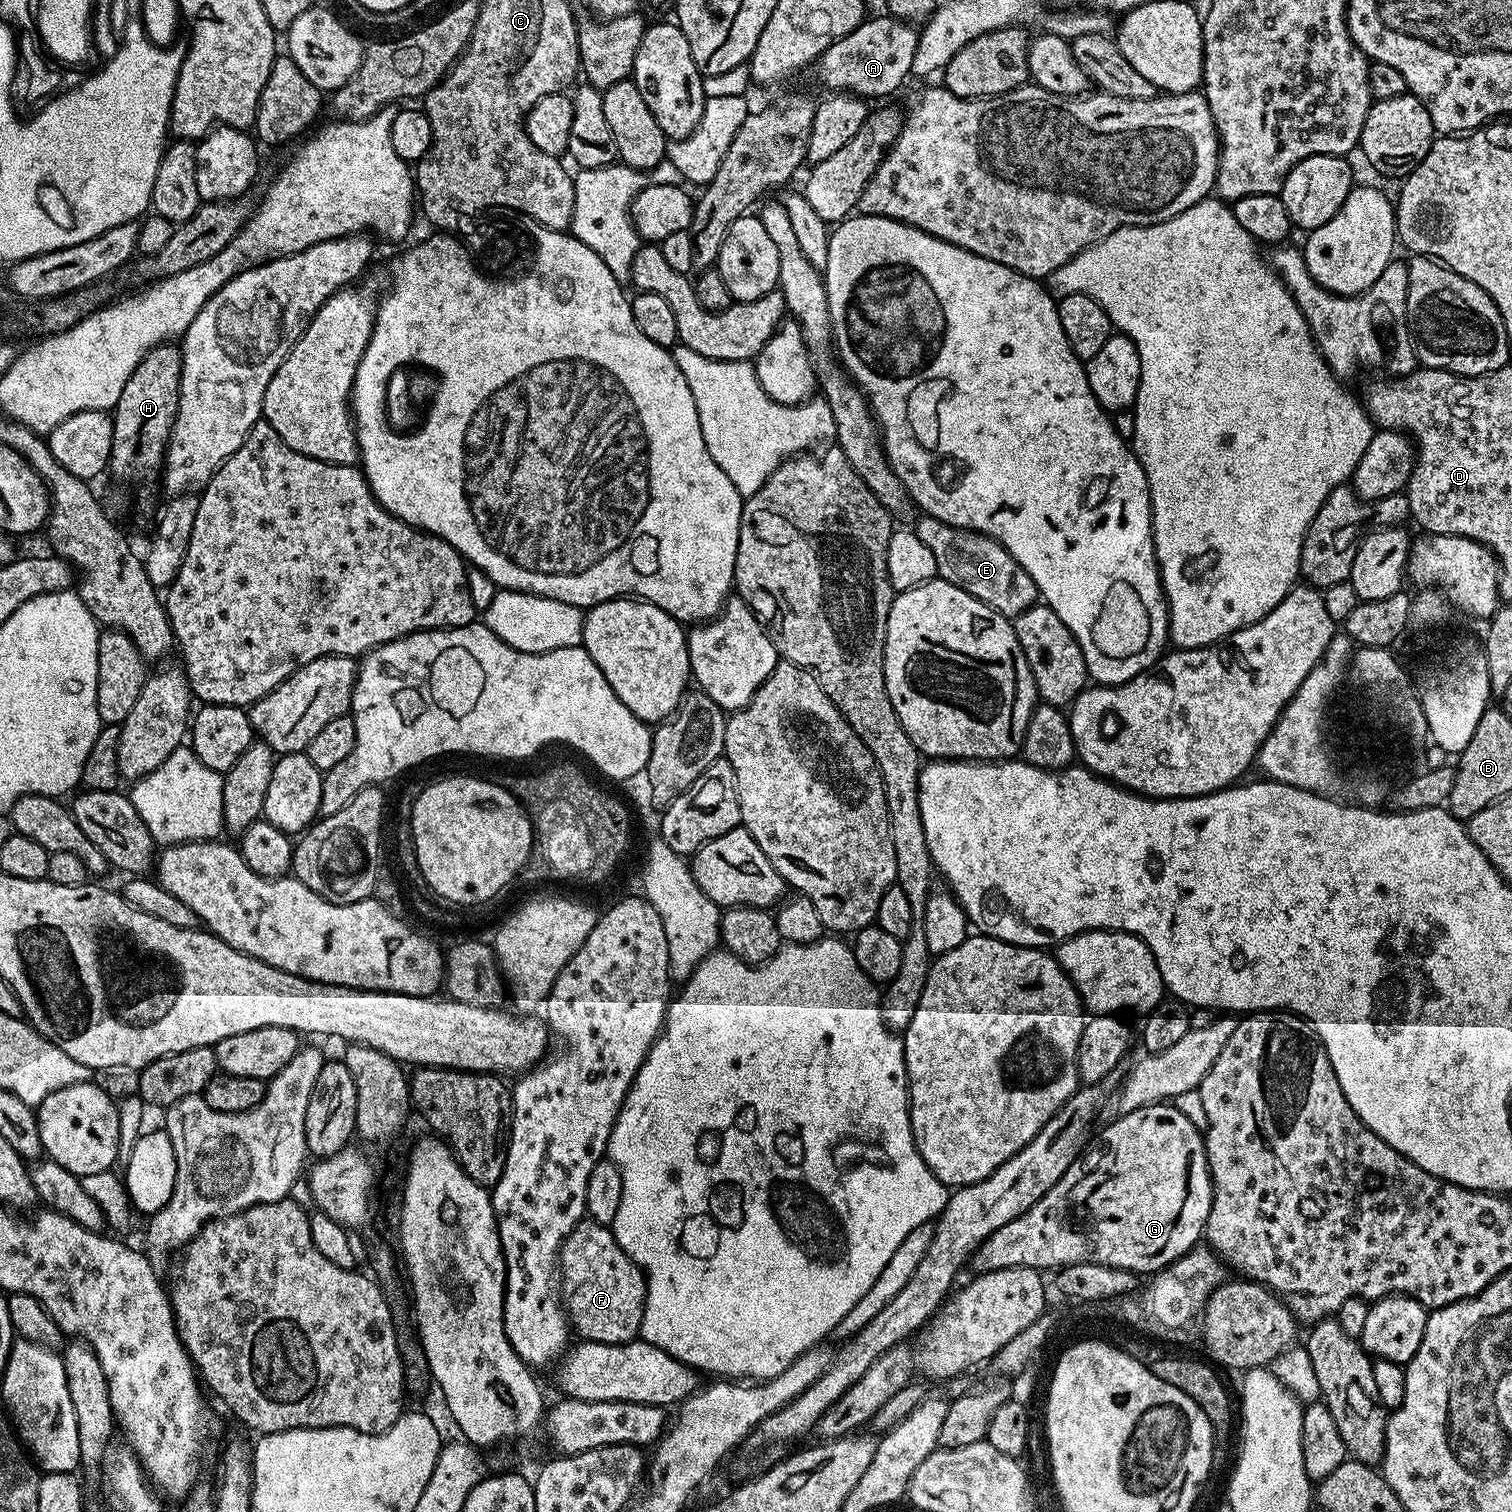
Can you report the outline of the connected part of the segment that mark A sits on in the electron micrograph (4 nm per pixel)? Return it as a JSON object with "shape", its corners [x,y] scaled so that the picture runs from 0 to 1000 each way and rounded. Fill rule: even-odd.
{"shape":[[[583,9],[577,12],[572,13],[562,22],[551,26],[548,32],[542,37],[539,43],[540,48],[542,50],[542,53],[546,56],[546,59],[554,61],[563,61],[567,63],[577,65],[577,63],[587,63],[589,61],[593,61],[595,58],[595,55],[598,52],[601,52],[604,41],[604,33],[607,30],[608,21],[601,14],[594,13],[591,11]]]}

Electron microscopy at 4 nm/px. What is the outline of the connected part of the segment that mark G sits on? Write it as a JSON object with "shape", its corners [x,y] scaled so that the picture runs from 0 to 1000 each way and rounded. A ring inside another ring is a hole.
{"shape":[[[769,729],[758,731],[757,733],[750,733],[738,738],[739,741],[731,747],[726,755],[725,759],[720,759],[719,761],[712,766],[708,771],[700,780],[699,783],[691,790],[688,794],[684,795],[675,805],[671,806],[662,813],[659,813],[648,823],[644,829],[646,842],[657,841],[663,839],[685,839],[691,840],[700,840],[707,836],[729,836],[731,838],[741,839],[743,841],[752,843],[764,843],[774,836],[777,836],[782,831],[786,830],[794,822],[796,812],[800,803],[802,797],[802,777],[799,773],[799,767],[796,763],[796,753],[794,747],[791,746],[784,737],[782,737],[775,729]]]}

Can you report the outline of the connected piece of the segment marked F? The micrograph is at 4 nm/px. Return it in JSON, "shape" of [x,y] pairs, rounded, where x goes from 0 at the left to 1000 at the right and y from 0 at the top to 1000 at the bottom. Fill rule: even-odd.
{"shape":[[[387,806],[382,811],[380,811],[378,815],[370,823],[369,844],[370,846],[373,846],[373,852],[376,854],[374,867],[377,871],[378,878],[380,880],[382,878],[386,886],[392,886],[396,889],[414,889],[423,884],[426,860],[429,858],[427,842],[413,829],[411,824],[409,824],[403,810]]]}

